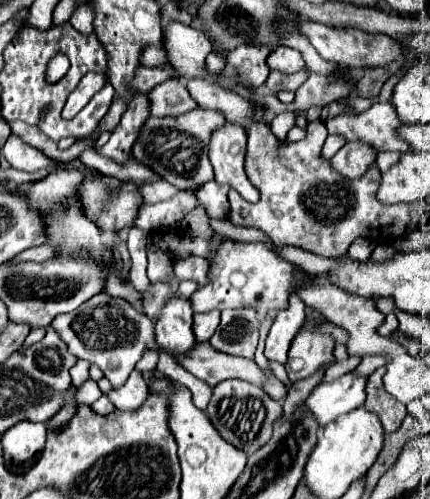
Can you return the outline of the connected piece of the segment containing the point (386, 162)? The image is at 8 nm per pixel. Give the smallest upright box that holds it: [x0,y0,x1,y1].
[376,151,400,173]

